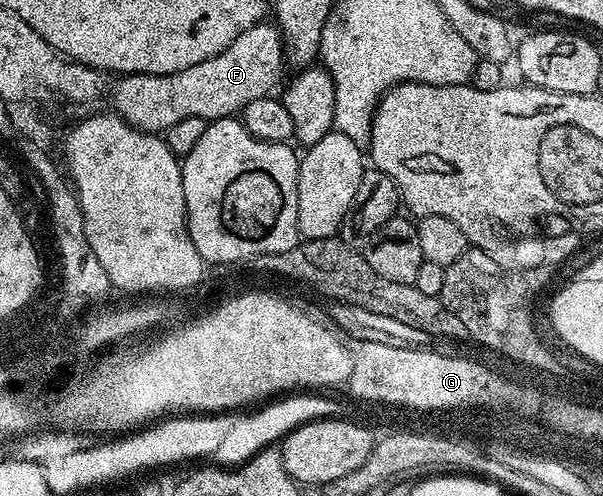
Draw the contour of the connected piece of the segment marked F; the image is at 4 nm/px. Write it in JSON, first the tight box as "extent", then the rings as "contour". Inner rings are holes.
{"extent":[109,20,285,135],"contour":[[[264,20],[239,34],[225,52],[221,52],[216,58],[201,60],[201,64],[193,64],[193,68],[185,68],[172,74],[128,74],[120,77],[119,83],[116,86],[114,83],[109,90],[110,109],[133,128],[147,134],[162,135],[169,128],[173,128],[173,124],[189,120],[189,116],[214,120],[238,115],[245,108],[245,104],[268,97],[274,91],[271,89],[280,85],[279,77],[283,74],[283,68],[285,69],[283,36],[277,25]]]}

